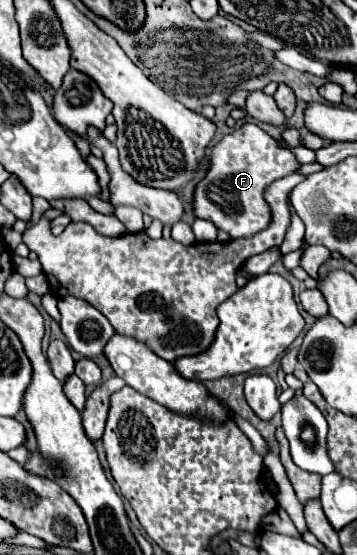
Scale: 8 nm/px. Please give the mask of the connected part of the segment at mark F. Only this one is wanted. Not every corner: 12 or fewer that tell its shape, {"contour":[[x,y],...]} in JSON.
{"contour":[[254,123],[212,147],[194,215],[232,239],[270,223],[298,161]]}

